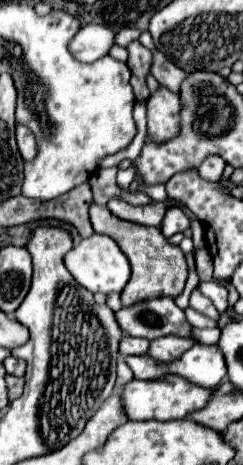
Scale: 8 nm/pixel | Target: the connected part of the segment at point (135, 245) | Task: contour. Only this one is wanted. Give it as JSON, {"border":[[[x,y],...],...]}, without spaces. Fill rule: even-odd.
{"border":[[[92,202],[92,206],[90,206],[90,222],[92,222],[96,234],[106,234],[112,240],[116,240],[120,244],[120,250],[130,260],[132,276],[130,276],[126,288],[122,290],[122,306],[130,306],[140,300],[150,300],[154,296],[176,298],[184,290],[184,284],[188,278],[186,256],[180,250],[180,246],[170,244],[162,236],[160,228],[146,228],[142,224],[138,226],[138,224],[132,224],[118,216],[112,216],[112,212],[108,212],[106,206],[98,206],[96,202]]]}

